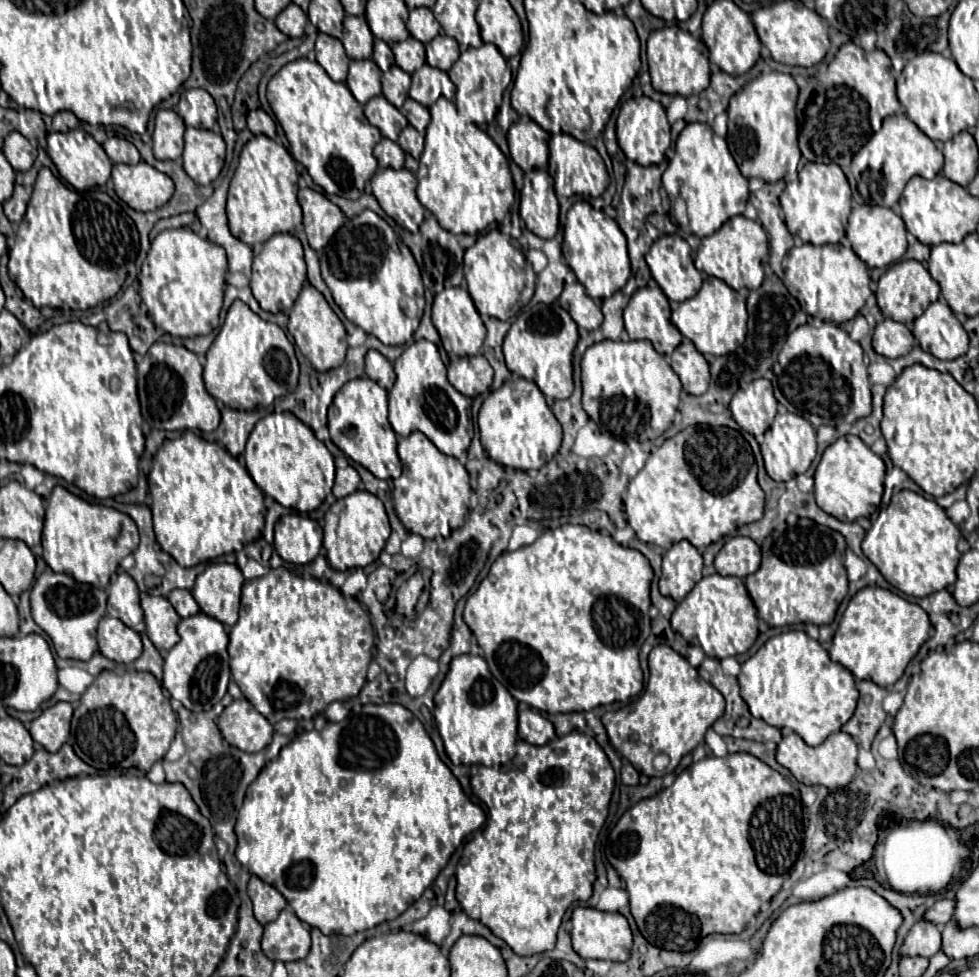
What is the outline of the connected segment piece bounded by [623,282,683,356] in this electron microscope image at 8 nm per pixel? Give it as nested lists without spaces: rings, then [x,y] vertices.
[[[649,282],[645,288],[639,288],[625,312],[623,312],[623,320],[625,320],[625,330],[629,334],[631,340],[649,340],[653,344],[653,348],[663,354],[663,356],[669,356],[679,344],[681,344],[681,334],[679,330],[675,330],[675,324],[671,324],[671,310],[669,310],[669,300],[667,296],[663,294],[663,290],[655,284],[655,282]]]

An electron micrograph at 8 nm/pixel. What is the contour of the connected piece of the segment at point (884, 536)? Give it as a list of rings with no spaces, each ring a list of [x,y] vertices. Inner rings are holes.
[[[901,490],[893,494],[889,506],[879,512],[877,520],[867,530],[865,540],[863,540],[863,554],[877,566],[883,578],[895,588],[899,588],[901,592],[909,596],[929,596],[955,582],[957,578],[955,570],[957,570],[957,562],[961,556],[957,550],[959,538],[961,538],[959,528],[951,522],[951,518],[945,514],[945,510],[937,502],[927,500],[921,494],[915,494],[911,490]]]

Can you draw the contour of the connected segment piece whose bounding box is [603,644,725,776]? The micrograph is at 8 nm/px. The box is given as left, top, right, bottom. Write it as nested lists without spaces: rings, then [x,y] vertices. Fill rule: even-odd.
[[[659,644],[651,650],[647,688],[629,704],[629,708],[607,712],[603,716],[603,726],[615,750],[645,776],[663,776],[667,772],[673,772],[679,760],[703,742],[707,728],[717,718],[721,718],[725,710],[725,700],[719,690],[705,682],[699,672],[687,662],[687,658],[665,644]],[[661,752],[667,754],[671,762],[667,770],[657,772],[653,768],[653,758]]]

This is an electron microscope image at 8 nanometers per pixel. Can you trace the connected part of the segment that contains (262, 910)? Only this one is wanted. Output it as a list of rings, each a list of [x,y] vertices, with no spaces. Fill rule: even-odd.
[[[251,876],[251,880],[249,880],[249,896],[253,902],[255,918],[263,926],[273,922],[279,916],[279,912],[287,906],[285,898],[273,886],[265,884],[257,876]]]

